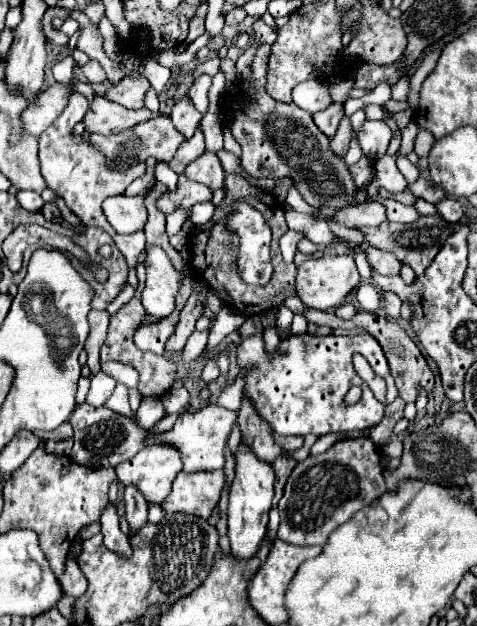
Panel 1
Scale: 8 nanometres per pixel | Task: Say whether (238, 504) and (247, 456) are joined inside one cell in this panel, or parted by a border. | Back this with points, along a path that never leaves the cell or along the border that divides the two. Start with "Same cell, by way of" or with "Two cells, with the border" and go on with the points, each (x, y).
Same cell, by way of (246, 498)

